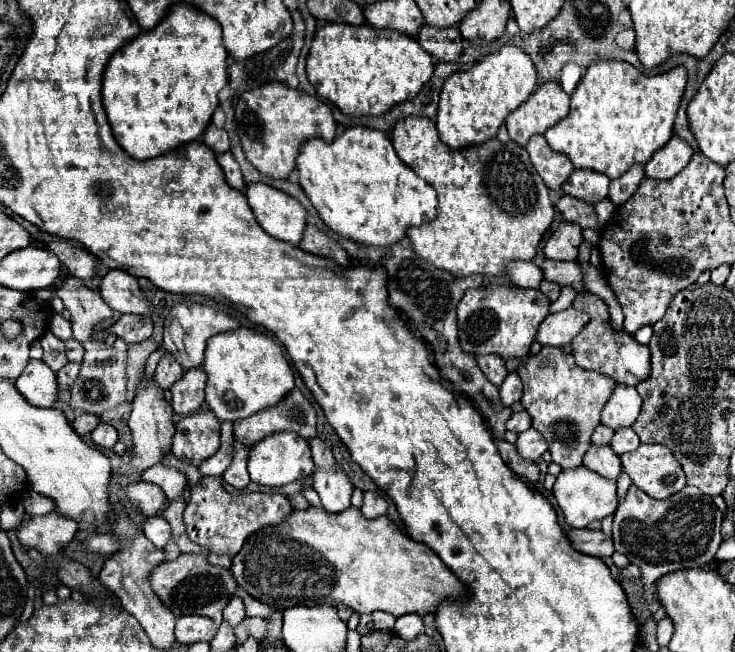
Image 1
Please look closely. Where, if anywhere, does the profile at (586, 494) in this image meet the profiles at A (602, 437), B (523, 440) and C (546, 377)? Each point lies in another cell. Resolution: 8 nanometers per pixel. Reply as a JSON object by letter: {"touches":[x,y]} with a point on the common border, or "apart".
{"A":"apart","B":"apart","C":{"touches":[572,468]}}

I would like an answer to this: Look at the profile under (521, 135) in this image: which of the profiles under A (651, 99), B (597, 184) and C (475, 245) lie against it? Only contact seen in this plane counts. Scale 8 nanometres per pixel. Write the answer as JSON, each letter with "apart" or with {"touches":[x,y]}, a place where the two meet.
{"A":{"touches":[563,118]},"B":"apart","C":{"touches":[517,143]}}

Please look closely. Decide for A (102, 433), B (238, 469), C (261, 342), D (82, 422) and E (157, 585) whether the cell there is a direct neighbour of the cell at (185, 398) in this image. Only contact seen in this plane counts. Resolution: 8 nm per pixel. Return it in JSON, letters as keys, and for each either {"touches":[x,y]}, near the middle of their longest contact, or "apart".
{"A":"apart","B":"apart","C":{"touches":[206,382]},"D":"apart","E":"apart"}

